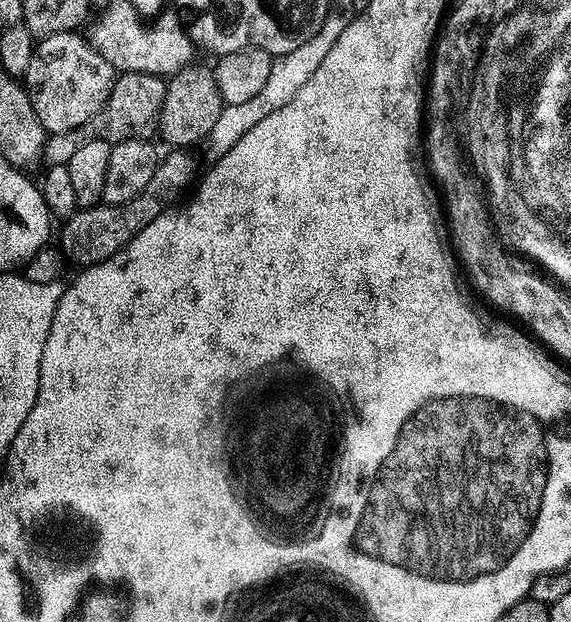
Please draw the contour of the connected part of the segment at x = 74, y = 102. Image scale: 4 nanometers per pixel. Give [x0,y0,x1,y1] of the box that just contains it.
[22,31,117,135]

